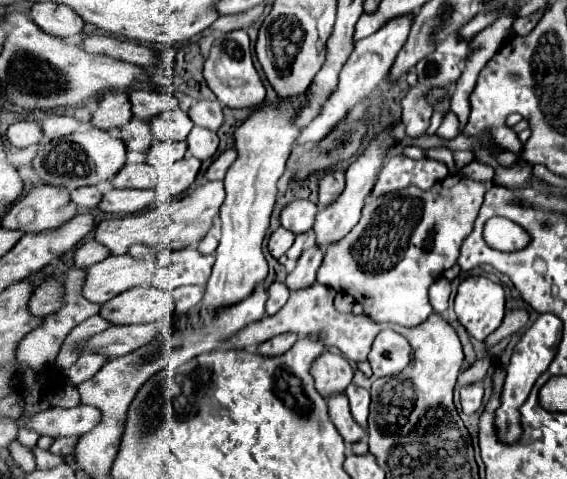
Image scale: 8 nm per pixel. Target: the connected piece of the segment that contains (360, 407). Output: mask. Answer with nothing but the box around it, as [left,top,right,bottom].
[345,384,369,428]

